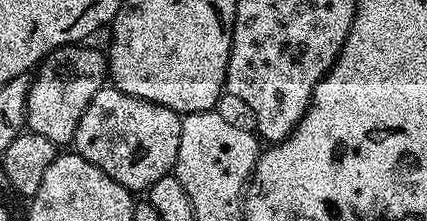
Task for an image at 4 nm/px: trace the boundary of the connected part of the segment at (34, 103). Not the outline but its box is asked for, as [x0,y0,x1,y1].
[26,44,109,148]

